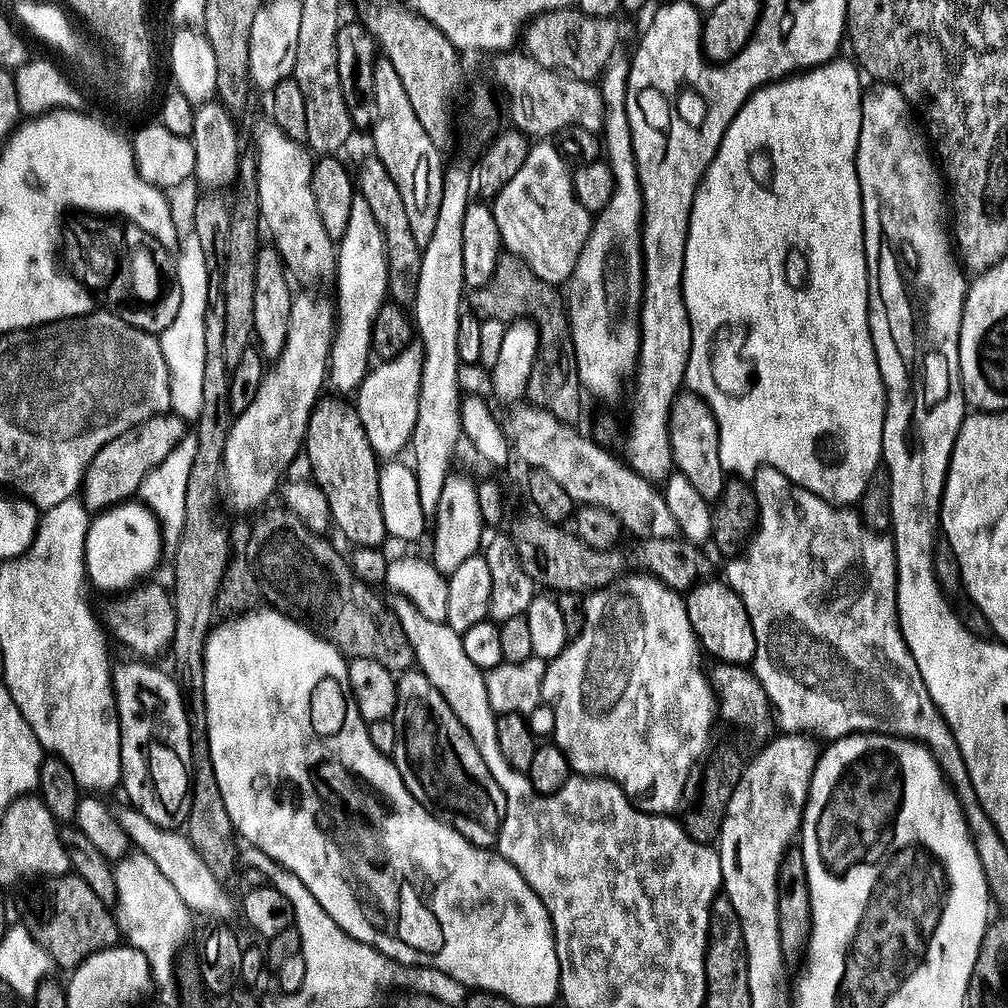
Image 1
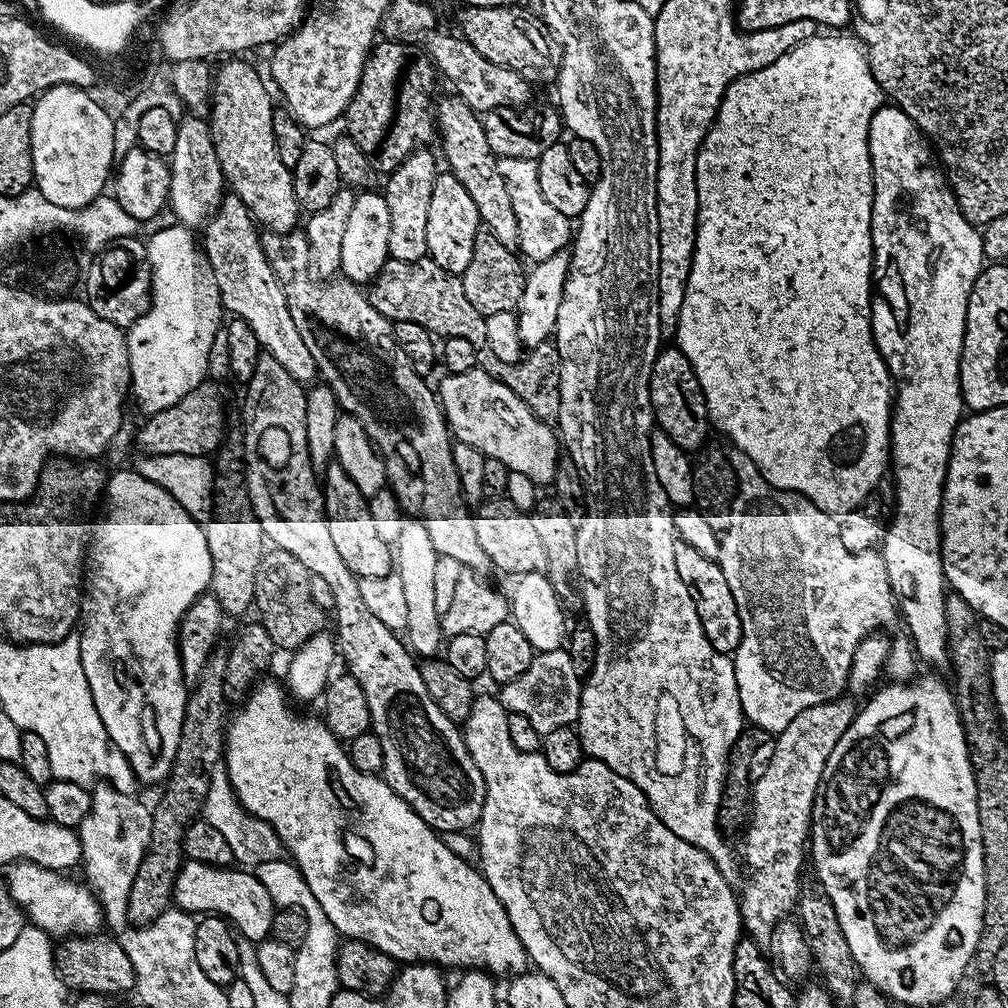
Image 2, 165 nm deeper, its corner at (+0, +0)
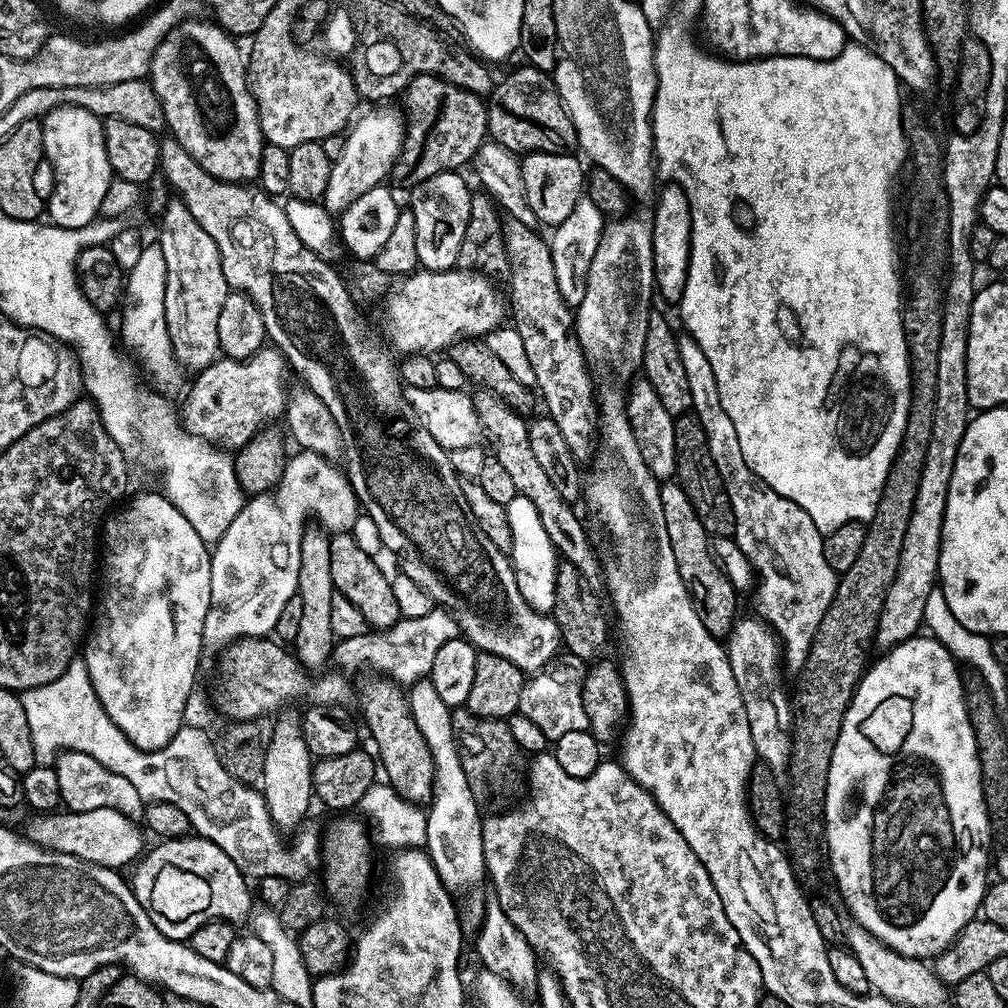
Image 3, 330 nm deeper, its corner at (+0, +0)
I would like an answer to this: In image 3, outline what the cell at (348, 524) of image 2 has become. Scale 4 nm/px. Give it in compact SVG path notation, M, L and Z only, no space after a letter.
M351 531L334 532L330 536L330 578L337 592L341 592L362 614L369 629L392 628L402 619L398 602L394 602L394 590L389 573L379 568L377 557L366 554L353 538Z

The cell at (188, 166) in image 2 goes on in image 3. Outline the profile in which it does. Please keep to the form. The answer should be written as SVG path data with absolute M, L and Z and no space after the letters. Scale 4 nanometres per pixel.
M172 198L164 217L160 220L160 239L158 245L166 262L165 272L165 324L169 330L169 338L172 343L173 354L179 367L189 368L192 374L201 372L206 366L221 355L218 342L218 313L222 310L222 302L226 302L226 294L229 292L228 283L222 270L220 251L210 234L202 230L198 218L190 214L190 210L184 205L183 199Z

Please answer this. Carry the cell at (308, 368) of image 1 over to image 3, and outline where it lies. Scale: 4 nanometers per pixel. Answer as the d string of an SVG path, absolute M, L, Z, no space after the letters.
M388 106L369 107L372 109L365 116L357 115L347 129L345 146L342 147L342 154L332 161L330 182L326 182L322 197L322 203L329 212L343 214L362 194L366 194L366 190L381 187L389 179L392 165L400 157L404 145L406 120L399 107L384 107Z

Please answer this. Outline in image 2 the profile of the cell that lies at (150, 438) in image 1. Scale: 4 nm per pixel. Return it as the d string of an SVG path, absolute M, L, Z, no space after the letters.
M203 382L198 385L196 389L190 390L185 397L177 402L174 405L171 405L168 409L159 410L159 412L149 415L147 419L144 421L145 424L142 423L139 425L138 431L135 435L135 443L138 445L138 448L141 448L144 451L143 455L145 457L149 456L202 456L205 458L211 457L213 453L219 449L225 435L226 435L226 423L224 424L224 404L220 401L220 392L215 388L214 385L210 384L210 382Z

